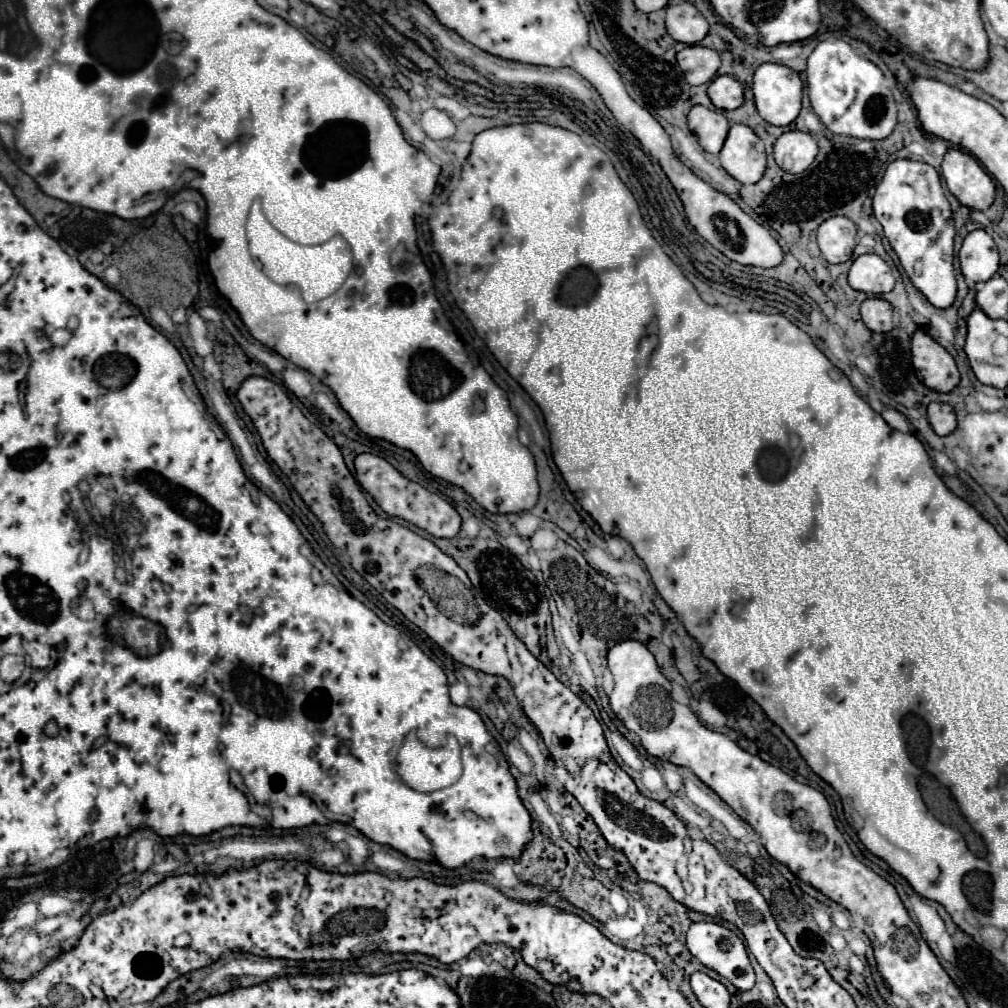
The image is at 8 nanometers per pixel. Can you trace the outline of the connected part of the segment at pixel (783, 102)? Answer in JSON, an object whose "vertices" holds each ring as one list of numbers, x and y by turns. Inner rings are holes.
{"vertices":[[769,62,755,70,753,94,763,120,773,126,789,126,801,110,803,82,795,70]]}

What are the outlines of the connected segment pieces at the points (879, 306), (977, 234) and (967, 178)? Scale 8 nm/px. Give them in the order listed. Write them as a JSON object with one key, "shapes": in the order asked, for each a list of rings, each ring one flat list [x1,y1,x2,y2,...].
{"shapes":[[[867,298,861,304,861,320,873,332,889,332,893,328,893,306,883,298]],[[973,230,965,236,959,250,961,272,971,282,985,282,999,270,999,254,993,238,985,230]],[[959,148,947,150,941,164,941,176,945,178,949,192,967,208,987,210,995,200,991,176,971,154]]]}

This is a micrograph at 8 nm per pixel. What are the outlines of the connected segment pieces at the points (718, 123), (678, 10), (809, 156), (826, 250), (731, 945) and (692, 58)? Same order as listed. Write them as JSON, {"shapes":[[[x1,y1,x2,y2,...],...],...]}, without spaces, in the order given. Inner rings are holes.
{"shapes":[[[693,106,689,112,689,130,697,136,705,152,719,154,729,132,729,120,717,110]],[[689,2,667,6,665,24,669,36,683,44,697,44,709,32,709,24,703,14,699,14,699,10]],[[789,130,775,142,775,162,789,174,805,172,815,160,819,148,811,134,801,130]],[[847,216,827,218,817,230,817,244,829,264,847,262,857,244,855,222]],[[693,922,687,932,687,948,701,964,719,972,727,980,731,980,733,986,737,986,739,990,753,988,753,984,755,984,753,966,749,962,749,956,747,956,747,950,745,950,741,938,733,930,729,930,717,922]],[[685,46,677,54,677,64,689,84,707,84,717,76,721,58,715,50,703,46]]]}

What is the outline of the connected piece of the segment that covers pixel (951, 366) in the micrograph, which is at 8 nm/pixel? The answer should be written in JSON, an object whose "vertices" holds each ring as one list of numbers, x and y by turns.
{"vertices":[[915,330,913,340,913,368,919,380,937,392,951,392,959,384,959,370,953,356,925,330]]}

